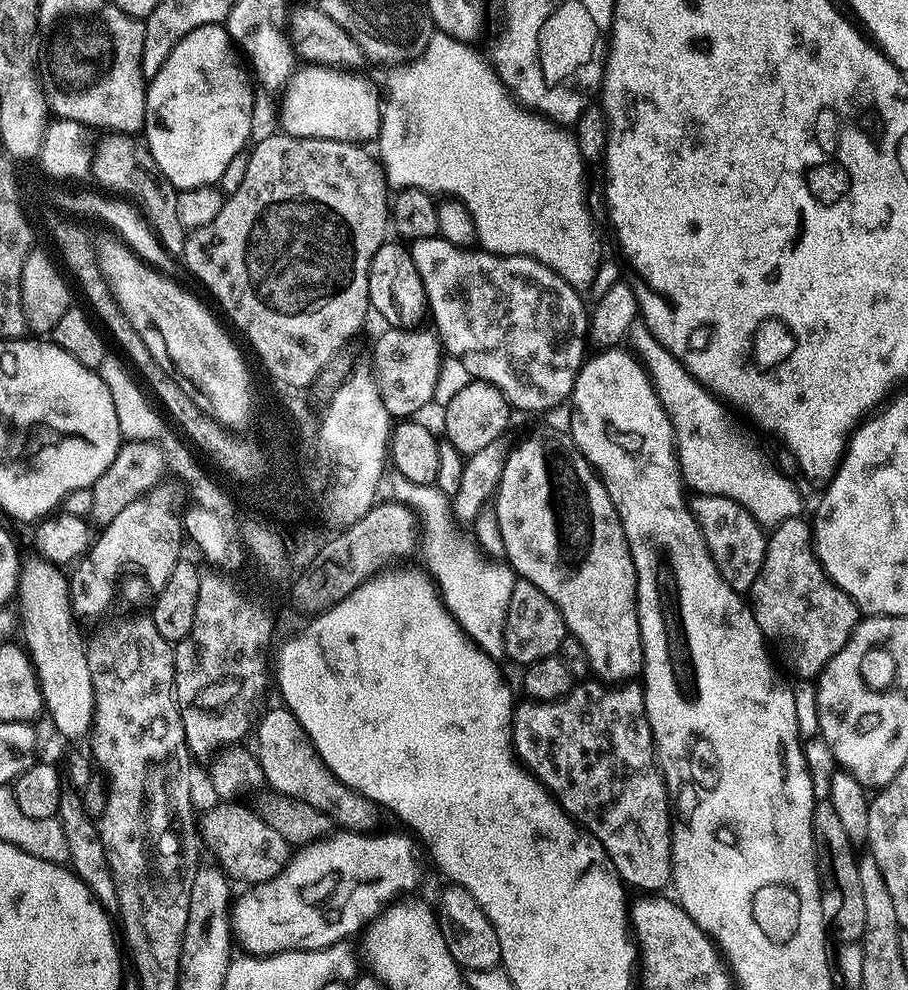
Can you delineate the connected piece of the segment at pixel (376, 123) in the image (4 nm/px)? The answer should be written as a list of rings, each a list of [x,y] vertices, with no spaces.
[[[306,66],[293,75],[287,89],[288,104],[279,105],[279,123],[290,136],[345,140],[359,145],[360,140],[375,141],[380,134],[380,96],[352,74],[331,67]]]

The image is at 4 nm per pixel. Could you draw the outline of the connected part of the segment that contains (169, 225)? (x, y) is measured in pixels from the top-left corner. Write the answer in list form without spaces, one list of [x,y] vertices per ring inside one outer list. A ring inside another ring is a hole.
[[[108,134],[105,137],[100,145],[95,145],[92,153],[90,176],[96,179],[95,187],[134,204],[169,255],[183,257],[188,238],[177,215],[178,190],[168,181],[166,174],[158,170],[158,162],[154,162],[154,154],[150,154],[143,139],[128,134]]]

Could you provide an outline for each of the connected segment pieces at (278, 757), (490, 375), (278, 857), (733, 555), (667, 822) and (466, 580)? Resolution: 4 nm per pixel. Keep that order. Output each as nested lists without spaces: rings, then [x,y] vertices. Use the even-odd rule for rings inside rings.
[[[277,706],[259,717],[254,728],[256,746],[254,753],[261,764],[267,787],[273,793],[286,796],[290,800],[301,800],[325,812],[341,829],[349,832],[371,833],[376,824],[377,805],[366,799],[361,792],[347,788],[334,773],[328,769],[320,753],[310,742],[306,730],[294,718],[289,708]]]
[[[439,235],[431,236],[430,238],[426,239],[413,240],[411,241],[411,244],[409,245],[408,249],[411,254],[411,260],[414,262],[415,269],[418,270],[419,278],[423,283],[425,301],[429,313],[432,312],[435,324],[433,325],[433,327],[435,328],[435,331],[437,332],[437,335],[440,338],[441,345],[443,346],[443,349],[447,352],[447,355],[449,352],[450,355],[454,356],[460,362],[461,366],[470,374],[469,377],[471,379],[485,381],[488,384],[494,385],[497,389],[499,389],[500,393],[502,393],[503,396],[506,397],[509,405],[513,409],[518,408],[520,410],[528,410],[530,412],[540,412],[542,410],[548,410],[562,403],[563,401],[565,403],[571,397],[572,391],[576,385],[576,376],[580,370],[580,365],[583,364],[586,358],[586,351],[584,352],[584,340],[586,344],[586,337],[590,326],[586,304],[584,308],[584,304],[581,298],[579,297],[581,295],[579,294],[579,291],[577,289],[572,288],[568,283],[566,283],[564,279],[561,278],[560,275],[557,274],[557,272],[550,270],[550,268],[545,266],[544,263],[540,263],[536,259],[532,259],[529,256],[498,256],[496,255],[496,253],[485,252],[483,250],[473,250],[473,249],[454,247],[452,243],[446,242],[446,240],[440,238]]]
[[[219,802],[212,809],[205,811],[202,816],[202,838],[207,845],[209,843],[216,848],[217,854],[220,855],[219,866],[233,881],[241,880],[242,883],[248,884],[247,886],[265,884],[267,880],[273,880],[278,873],[283,872],[289,864],[290,845],[286,842],[286,838],[282,838],[282,834],[278,834],[278,830],[274,830],[274,826],[264,821],[259,811],[251,812],[240,804],[242,803]]]
[[[701,496],[694,500],[696,520],[700,523],[702,534],[706,538],[708,552],[714,558],[722,578],[736,592],[747,593],[762,570],[766,558],[768,536],[765,529],[738,502],[725,496]]]
[[[588,678],[577,683],[571,692],[560,700],[533,700],[525,699],[525,704],[517,703],[512,713],[512,751],[515,759],[523,764],[560,804],[560,807],[596,837],[596,841],[606,850],[606,854],[614,862],[620,879],[625,885],[636,888],[645,888],[648,894],[669,887],[672,878],[672,826],[673,817],[670,815],[670,791],[661,769],[658,767],[658,757],[654,747],[654,729],[650,726],[646,706],[644,705],[644,689],[636,682],[601,682],[596,678]]]
[[[397,475],[392,484],[391,494],[401,504],[408,505],[414,512],[418,513],[422,521],[422,552],[428,555],[428,568],[431,579],[434,581],[444,605],[453,619],[460,624],[460,629],[468,635],[482,652],[487,652],[493,658],[504,656],[504,623],[510,606],[510,594],[514,594],[514,586],[518,579],[511,567],[504,562],[491,562],[482,554],[475,543],[467,544],[464,540],[458,540],[454,534],[456,527],[452,505],[449,497],[444,495],[443,490],[435,484],[415,484],[405,476]]]

